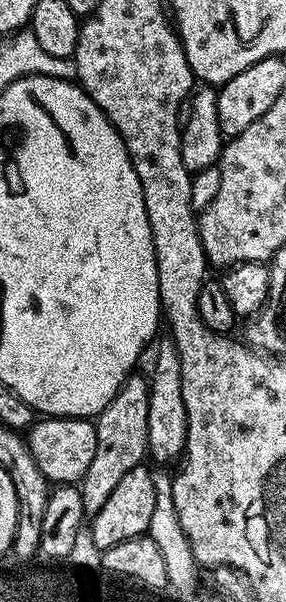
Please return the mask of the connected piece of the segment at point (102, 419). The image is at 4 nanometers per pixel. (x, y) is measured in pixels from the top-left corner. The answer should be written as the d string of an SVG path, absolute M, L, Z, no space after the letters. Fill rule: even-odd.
M130 375L119 387L115 399L102 413L97 414L97 438L95 439L95 459L91 459L91 467L87 467L87 475L81 478L79 488L85 504L86 514L98 513L107 503L111 491L137 465L146 460L149 452L147 439L147 411L149 410L149 382L144 376Z

